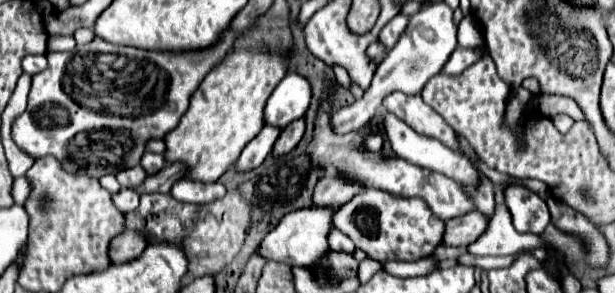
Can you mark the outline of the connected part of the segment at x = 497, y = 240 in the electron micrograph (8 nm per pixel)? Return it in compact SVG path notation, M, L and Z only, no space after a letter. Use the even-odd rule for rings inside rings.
M497 188L497 206L495 206L495 216L489 222L489 228L477 238L481 242L469 244L469 252L473 254L499 254L499 256L509 256L515 254L519 250L527 250L527 248L545 248L547 250L547 242L543 240L543 236L537 234L517 232L509 220L509 212L505 212L505 204L501 204L501 188Z

